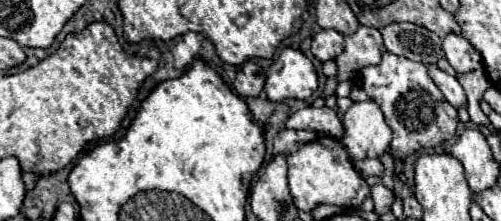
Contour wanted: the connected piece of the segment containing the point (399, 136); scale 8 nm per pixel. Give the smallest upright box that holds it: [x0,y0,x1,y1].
[359,50,459,158]

